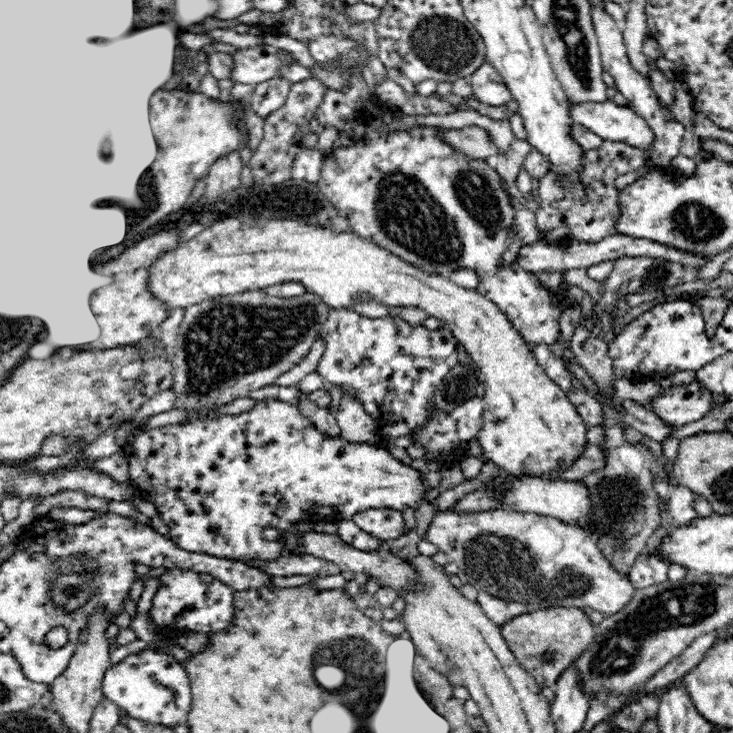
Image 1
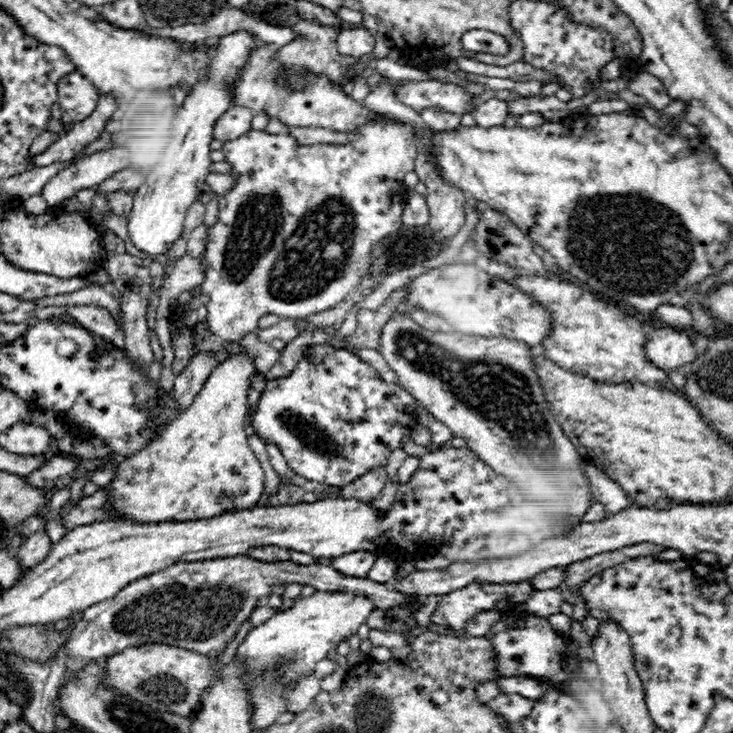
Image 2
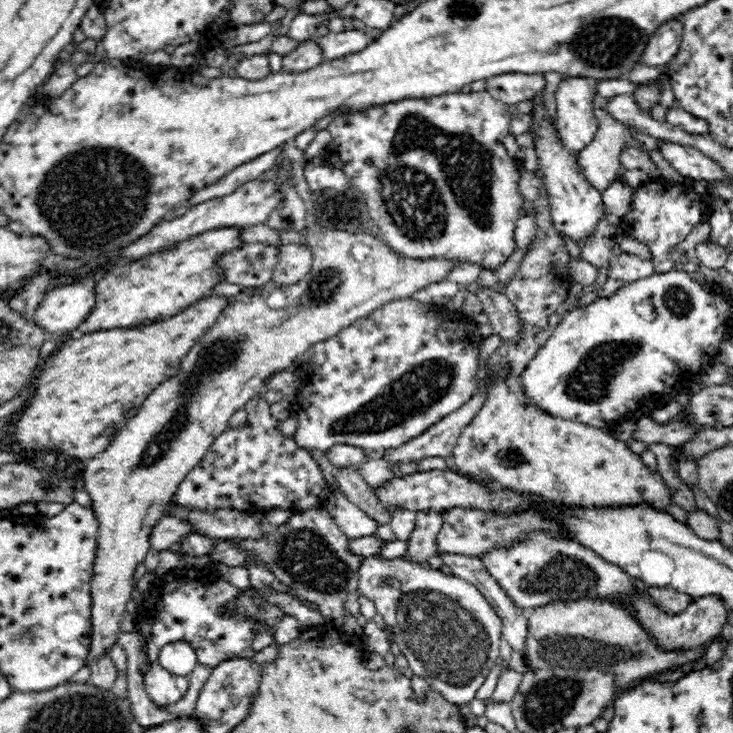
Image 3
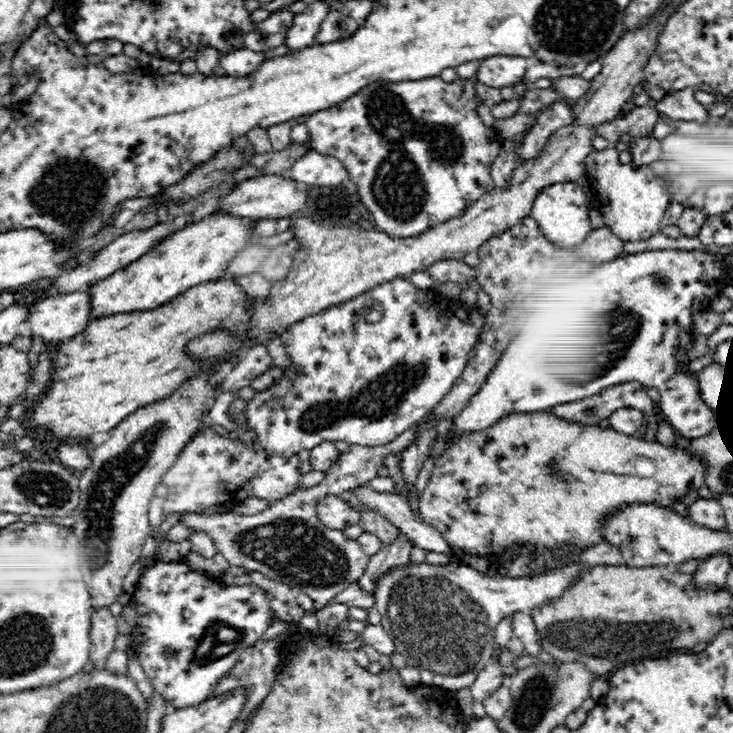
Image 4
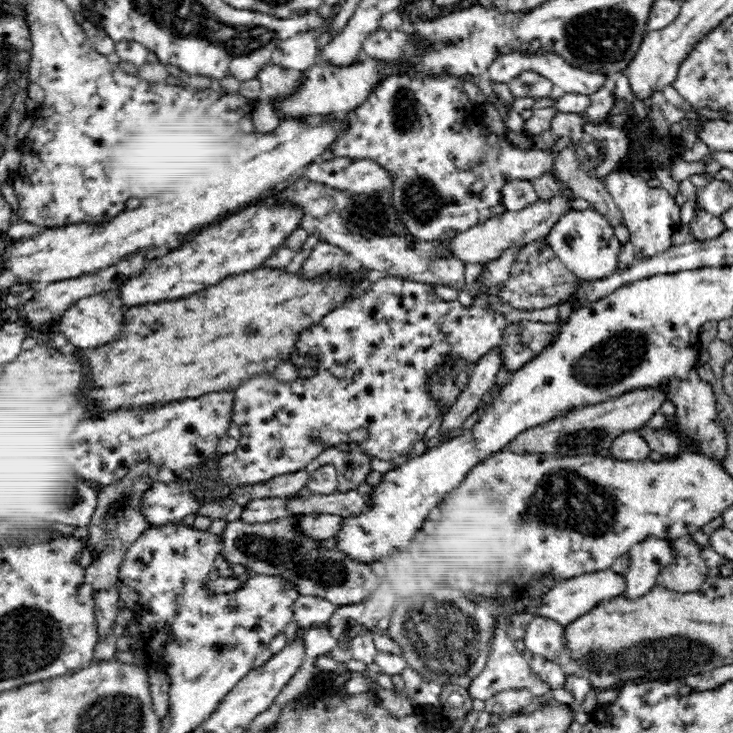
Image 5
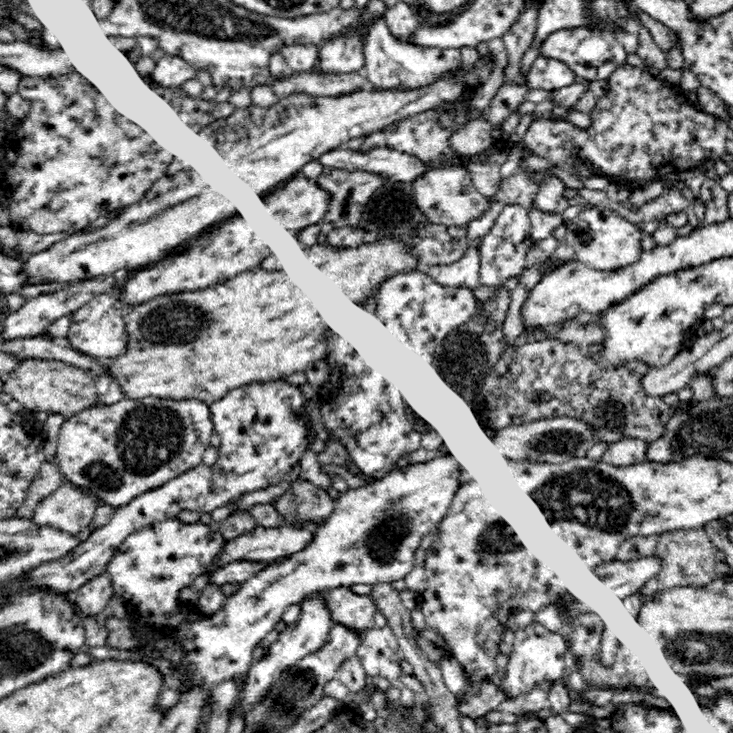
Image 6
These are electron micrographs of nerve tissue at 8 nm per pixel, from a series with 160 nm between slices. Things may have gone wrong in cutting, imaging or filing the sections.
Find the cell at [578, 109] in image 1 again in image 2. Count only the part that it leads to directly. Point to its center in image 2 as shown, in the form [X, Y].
[87, 173]

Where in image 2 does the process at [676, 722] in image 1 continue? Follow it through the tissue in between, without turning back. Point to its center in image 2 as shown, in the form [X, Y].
[198, 606]

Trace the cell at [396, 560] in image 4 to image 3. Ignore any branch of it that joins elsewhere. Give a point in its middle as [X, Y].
[423, 545]

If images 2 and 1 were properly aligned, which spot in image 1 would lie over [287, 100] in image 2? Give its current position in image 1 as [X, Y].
[441, 60]

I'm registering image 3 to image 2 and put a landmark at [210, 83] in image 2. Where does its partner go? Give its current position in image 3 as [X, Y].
[519, 45]

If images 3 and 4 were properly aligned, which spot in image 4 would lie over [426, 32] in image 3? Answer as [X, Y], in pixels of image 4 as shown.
[400, 20]

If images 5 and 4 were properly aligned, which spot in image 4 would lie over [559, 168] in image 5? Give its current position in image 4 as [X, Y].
[538, 152]

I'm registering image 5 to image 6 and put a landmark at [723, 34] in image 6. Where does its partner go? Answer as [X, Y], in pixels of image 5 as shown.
[707, 49]

